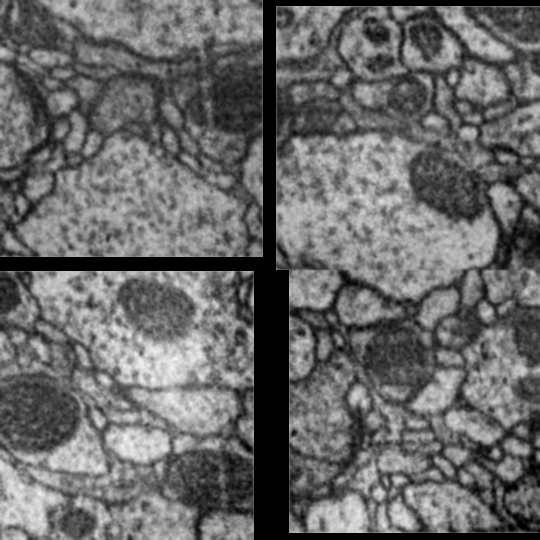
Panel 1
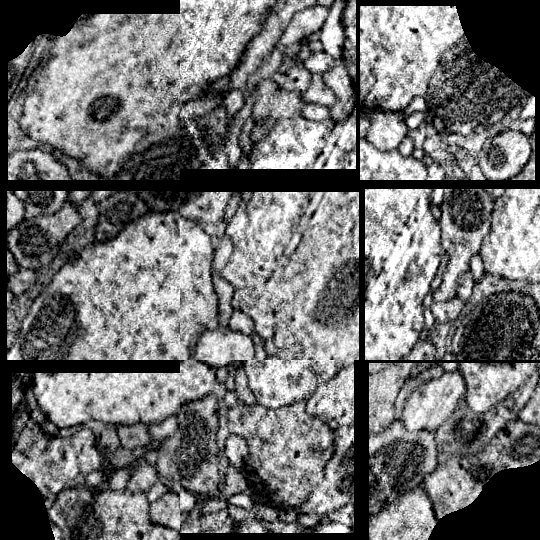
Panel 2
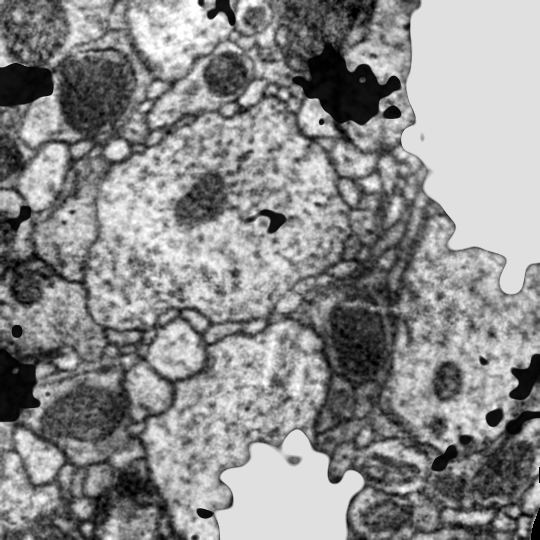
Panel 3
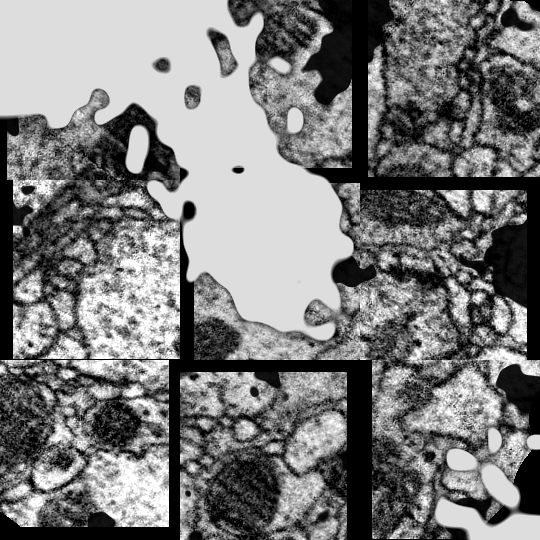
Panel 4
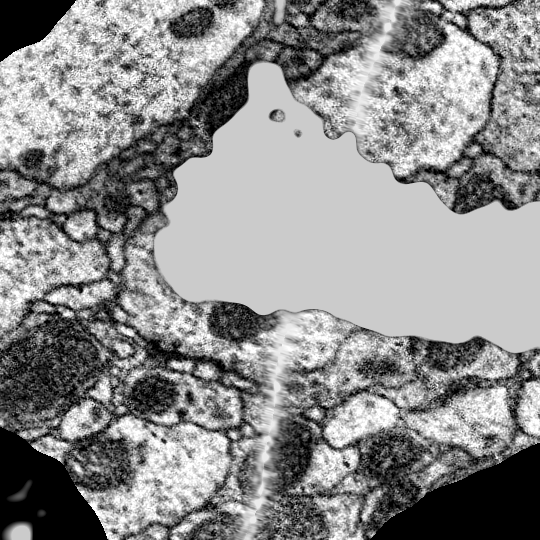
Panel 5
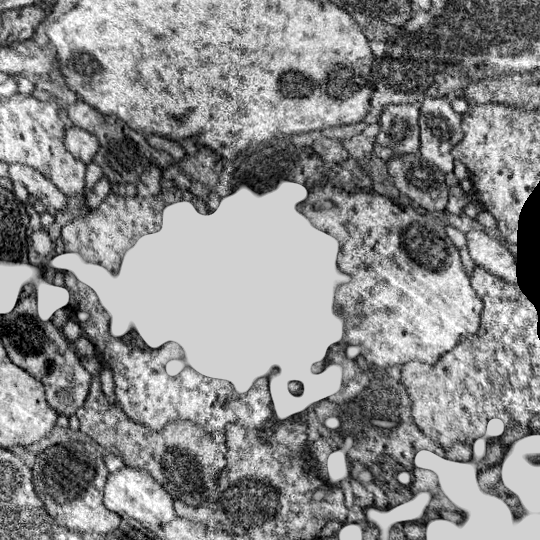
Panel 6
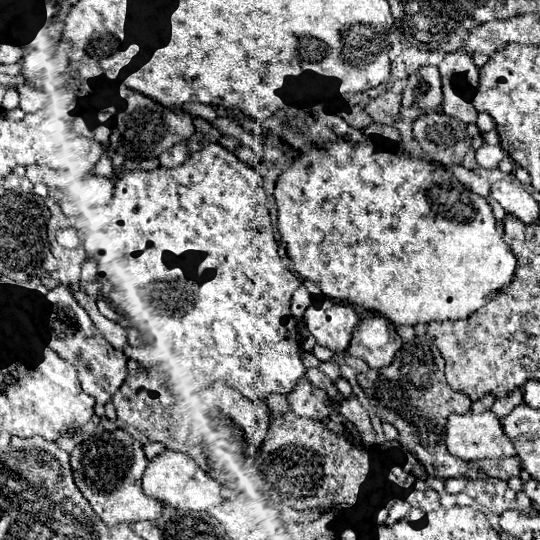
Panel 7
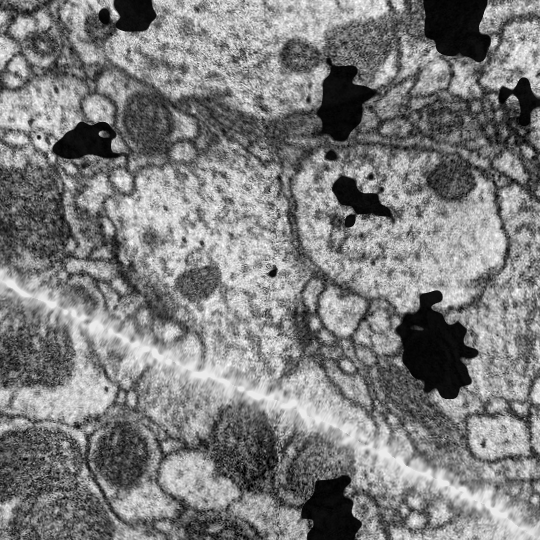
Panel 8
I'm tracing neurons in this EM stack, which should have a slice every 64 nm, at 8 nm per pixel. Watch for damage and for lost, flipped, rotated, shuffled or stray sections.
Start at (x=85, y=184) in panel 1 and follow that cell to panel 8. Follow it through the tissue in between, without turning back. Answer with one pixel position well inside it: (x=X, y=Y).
(x=221, y=255)

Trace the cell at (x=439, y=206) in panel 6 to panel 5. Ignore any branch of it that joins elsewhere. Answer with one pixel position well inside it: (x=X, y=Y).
(x=357, y=9)

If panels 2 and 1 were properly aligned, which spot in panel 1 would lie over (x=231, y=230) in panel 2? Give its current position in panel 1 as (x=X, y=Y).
(x=216, y=175)

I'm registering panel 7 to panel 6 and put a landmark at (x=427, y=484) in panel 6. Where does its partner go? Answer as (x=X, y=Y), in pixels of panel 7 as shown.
(x=456, y=433)

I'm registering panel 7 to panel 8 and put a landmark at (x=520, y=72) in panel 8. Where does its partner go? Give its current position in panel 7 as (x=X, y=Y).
(x=507, y=91)

